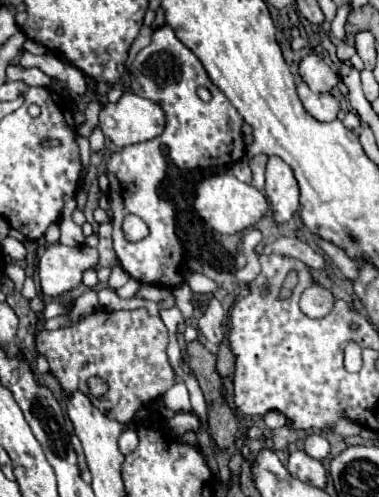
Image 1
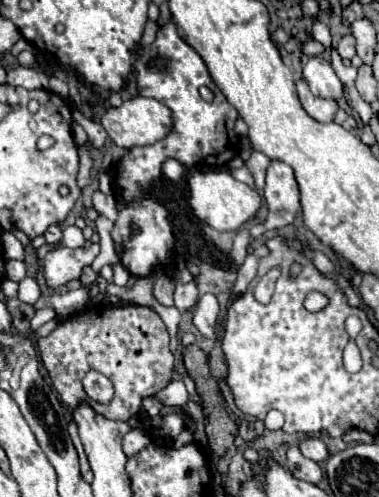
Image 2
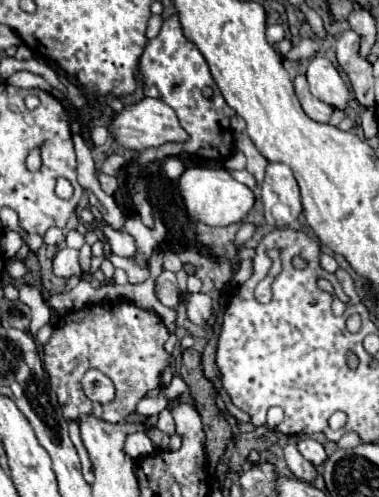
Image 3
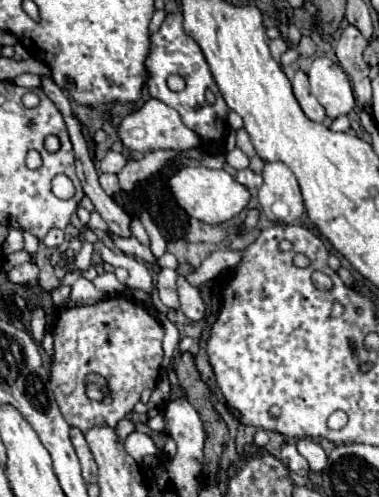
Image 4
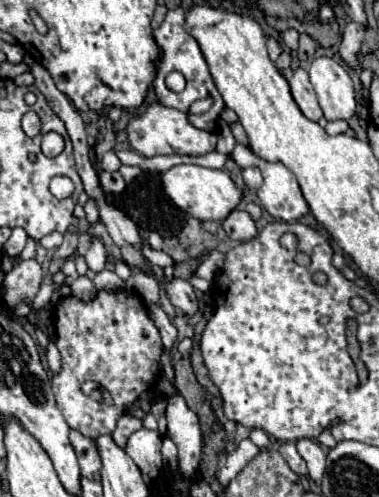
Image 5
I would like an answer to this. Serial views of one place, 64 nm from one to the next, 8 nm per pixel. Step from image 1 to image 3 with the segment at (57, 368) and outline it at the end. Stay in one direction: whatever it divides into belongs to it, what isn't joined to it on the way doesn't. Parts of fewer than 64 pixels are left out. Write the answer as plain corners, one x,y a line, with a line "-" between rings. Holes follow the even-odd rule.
130,302
92,306
64,316
54,328
50,342
44,346
44,368
50,376
52,390
58,394
64,418
68,422
78,422
84,414
96,414
106,422
124,422
150,390
160,388
162,374
172,360
164,350
168,336
170,332
158,314
142,310
-
88,368
98,368
114,382
116,398
110,404
90,402
84,396
80,380

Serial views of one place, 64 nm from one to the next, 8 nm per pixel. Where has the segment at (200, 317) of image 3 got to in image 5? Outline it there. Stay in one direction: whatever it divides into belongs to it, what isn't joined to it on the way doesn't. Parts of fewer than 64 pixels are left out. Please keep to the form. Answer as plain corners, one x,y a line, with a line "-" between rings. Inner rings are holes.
174,278
170,284
164,284
164,290
170,298
170,302
182,310
184,314
192,316
198,312
198,298
196,298
196,290
188,280
182,278

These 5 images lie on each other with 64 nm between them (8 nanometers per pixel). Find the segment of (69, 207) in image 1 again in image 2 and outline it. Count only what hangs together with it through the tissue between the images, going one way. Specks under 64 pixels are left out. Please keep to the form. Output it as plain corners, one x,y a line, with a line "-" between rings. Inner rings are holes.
66,226
62,232
62,244
68,248
82,248
84,246
84,236
78,226

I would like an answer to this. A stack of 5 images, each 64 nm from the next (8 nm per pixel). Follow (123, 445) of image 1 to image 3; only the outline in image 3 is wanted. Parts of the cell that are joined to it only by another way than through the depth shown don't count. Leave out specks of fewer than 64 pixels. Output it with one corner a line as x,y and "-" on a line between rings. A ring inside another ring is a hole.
134,432
126,438
126,444
124,444
124,452
138,460
140,456
148,456
148,454
154,454
154,446
150,442
150,438
146,436
146,432

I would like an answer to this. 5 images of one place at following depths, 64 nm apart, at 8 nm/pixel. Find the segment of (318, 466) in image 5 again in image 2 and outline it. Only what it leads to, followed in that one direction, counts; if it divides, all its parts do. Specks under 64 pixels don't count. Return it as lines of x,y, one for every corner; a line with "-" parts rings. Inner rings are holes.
306,438
306,440
302,440
300,442
300,452
306,458
314,460
314,462
322,462
322,460
328,458
328,448
326,448
326,444
320,438

